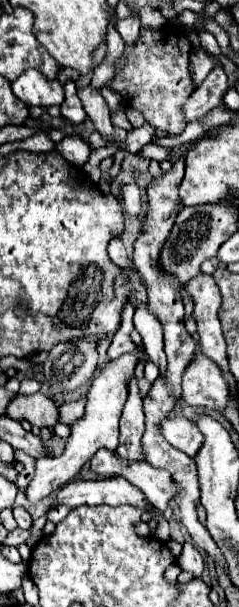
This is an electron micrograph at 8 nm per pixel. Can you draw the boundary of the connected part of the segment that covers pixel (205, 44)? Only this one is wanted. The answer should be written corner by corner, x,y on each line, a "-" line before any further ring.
197,31
197,34
201,42
201,49
209,53
212,53
215,56
221,54
219,45
215,37
211,33
204,31

